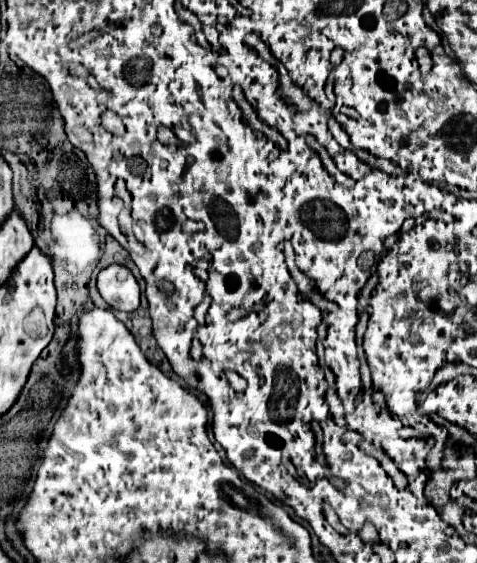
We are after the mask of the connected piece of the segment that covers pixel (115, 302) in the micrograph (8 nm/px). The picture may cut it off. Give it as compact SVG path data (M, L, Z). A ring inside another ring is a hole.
M111 264L101 270L97 276L97 288L113 310L135 312L139 308L141 288L131 270L123 264Z

